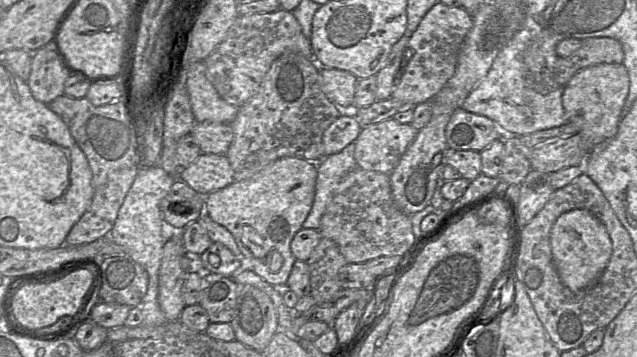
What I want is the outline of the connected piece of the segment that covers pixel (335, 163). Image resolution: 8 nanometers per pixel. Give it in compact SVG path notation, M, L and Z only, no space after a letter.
M352 142L340 152L326 156L317 162L314 201L303 228L319 231L321 218L333 199L334 190L349 172L359 168L354 153L355 142Z

